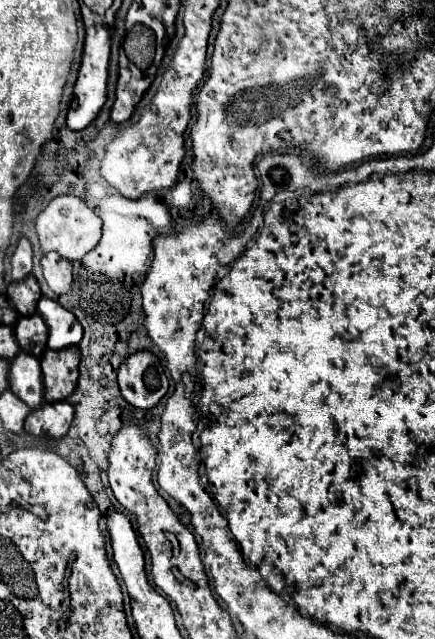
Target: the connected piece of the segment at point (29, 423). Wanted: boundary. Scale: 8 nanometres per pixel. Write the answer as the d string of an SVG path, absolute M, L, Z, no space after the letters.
M68 401L42 403L38 409L30 411L24 421L26 433L42 437L64 437L74 419L74 407Z

